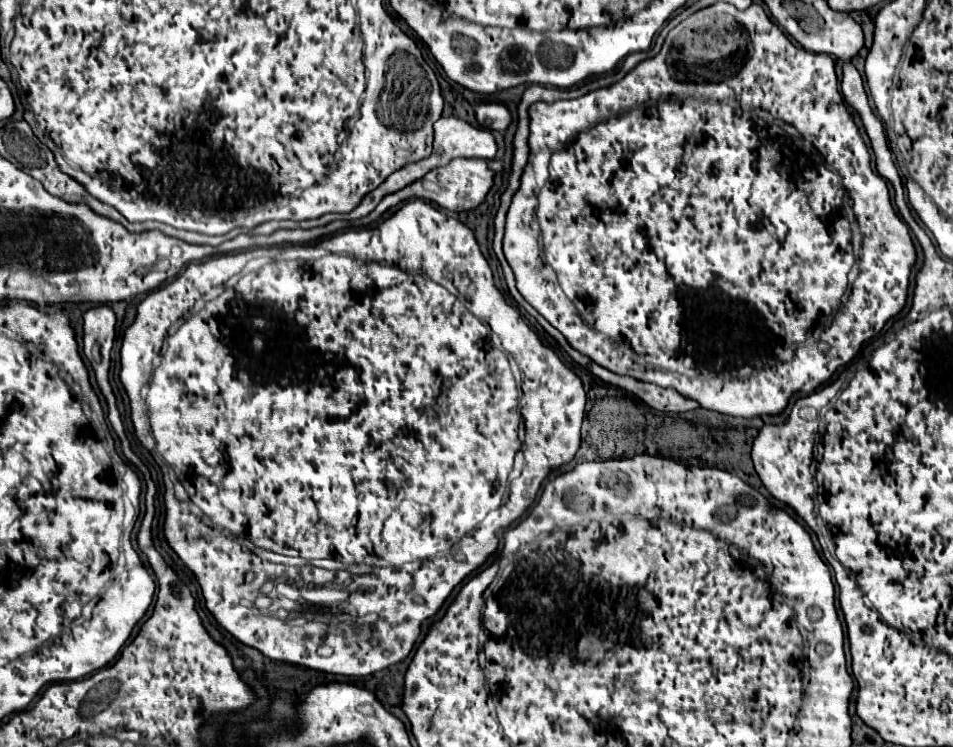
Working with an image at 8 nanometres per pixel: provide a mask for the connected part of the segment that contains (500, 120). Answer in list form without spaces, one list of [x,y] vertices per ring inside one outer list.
[[[487,102],[487,104],[479,104],[475,108],[475,116],[479,126],[487,128],[487,130],[499,130],[505,132],[507,126],[511,124],[511,114],[503,104],[497,102]]]

